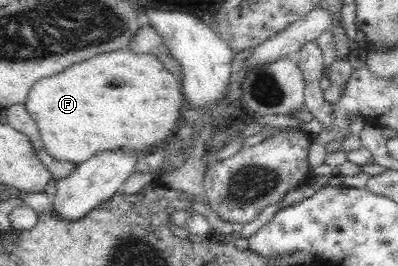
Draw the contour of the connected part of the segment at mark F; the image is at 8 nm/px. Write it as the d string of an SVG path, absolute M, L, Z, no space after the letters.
M131 49L117 50L112 52L103 52L101 56L89 57L83 62L73 64L71 67L65 68L62 72L49 76L45 79L37 80L30 89L27 96L27 101L24 103L29 115L34 119L34 122L38 125L40 131L40 138L43 142L43 146L47 149L47 152L57 160L65 160L74 162L76 165L85 160L89 160L92 156L95 156L97 152L105 150L132 150L133 152L143 153L147 152L149 148L155 148L157 144L169 142L175 135L175 132L181 125L182 113L181 110L185 108L187 101L182 95L182 84L176 79L169 70L163 67L163 64L154 55L149 54L136 54Z

